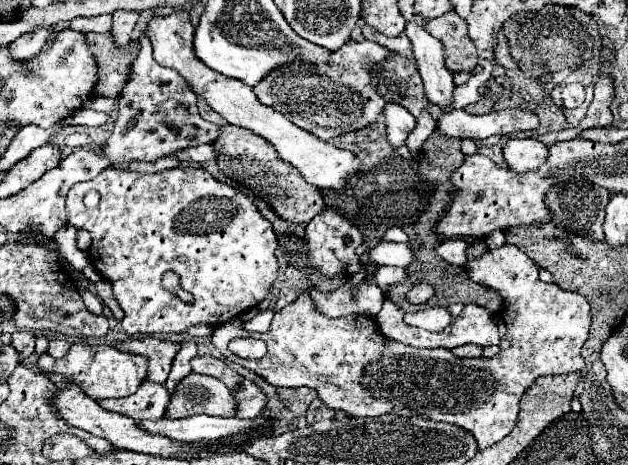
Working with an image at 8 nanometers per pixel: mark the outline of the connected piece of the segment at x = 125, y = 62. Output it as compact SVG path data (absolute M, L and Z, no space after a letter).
M85 34L89 42L89 50L99 66L97 72L97 86L93 88L93 96L107 96L117 98L129 80L131 62L135 60L139 46L133 48L117 48L111 34Z

